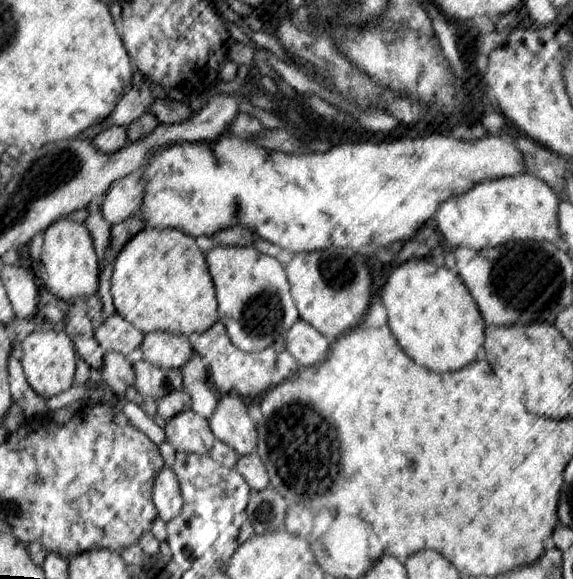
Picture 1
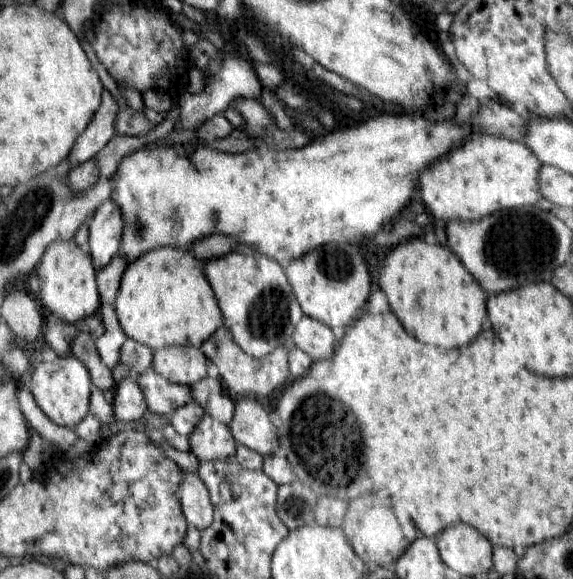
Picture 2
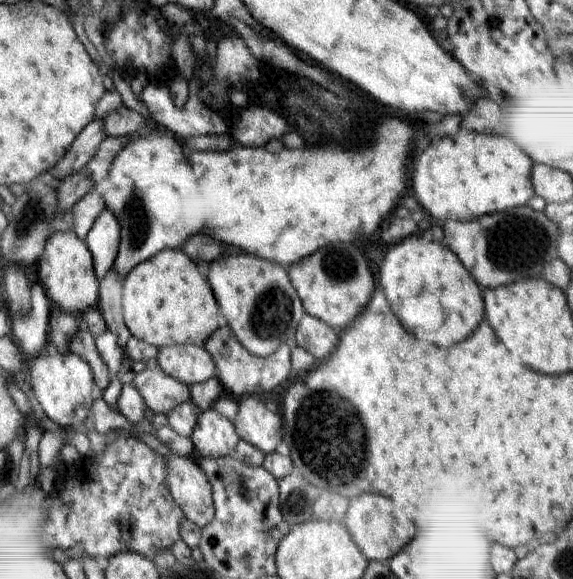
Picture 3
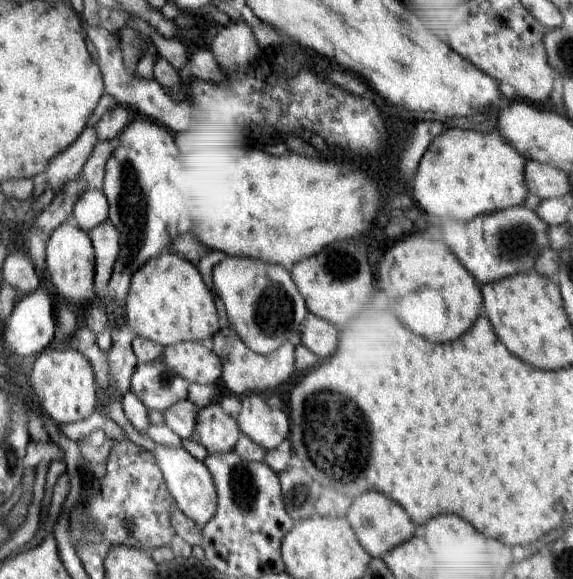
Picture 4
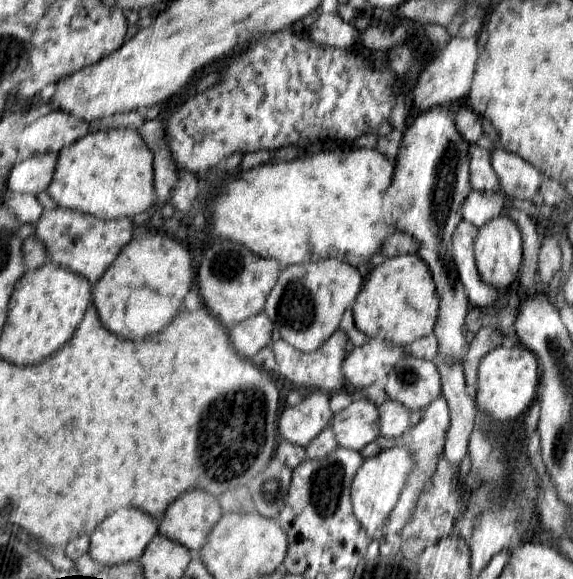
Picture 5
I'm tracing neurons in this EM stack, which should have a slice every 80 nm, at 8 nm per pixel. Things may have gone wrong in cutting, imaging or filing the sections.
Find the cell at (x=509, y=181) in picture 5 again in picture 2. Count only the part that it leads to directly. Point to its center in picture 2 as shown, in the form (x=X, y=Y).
(x=97, y=136)

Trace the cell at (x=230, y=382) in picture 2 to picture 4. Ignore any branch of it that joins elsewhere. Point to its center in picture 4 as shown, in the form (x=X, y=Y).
(x=244, y=371)

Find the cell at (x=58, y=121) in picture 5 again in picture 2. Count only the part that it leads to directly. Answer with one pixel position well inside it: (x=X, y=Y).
(x=555, y=142)

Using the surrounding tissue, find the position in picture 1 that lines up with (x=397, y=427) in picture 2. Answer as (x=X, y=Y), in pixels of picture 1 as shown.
(x=378, y=441)

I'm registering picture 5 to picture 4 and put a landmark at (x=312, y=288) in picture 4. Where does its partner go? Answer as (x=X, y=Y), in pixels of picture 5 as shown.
(x=260, y=288)

